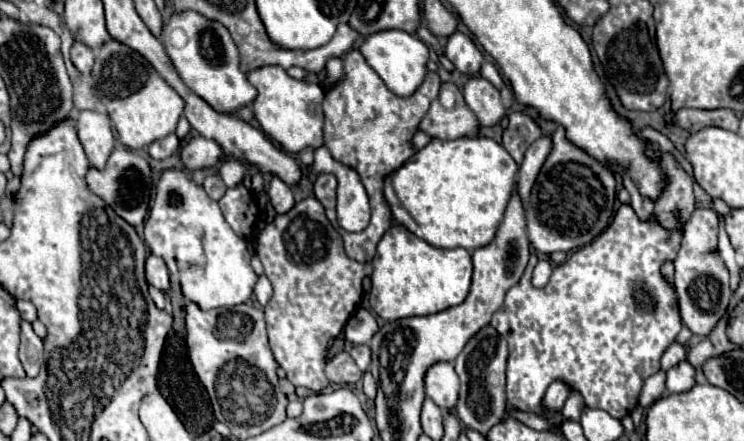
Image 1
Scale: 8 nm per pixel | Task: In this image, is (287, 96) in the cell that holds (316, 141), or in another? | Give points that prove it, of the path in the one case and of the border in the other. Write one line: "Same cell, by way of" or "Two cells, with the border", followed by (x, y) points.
Same cell, by way of (281, 102)

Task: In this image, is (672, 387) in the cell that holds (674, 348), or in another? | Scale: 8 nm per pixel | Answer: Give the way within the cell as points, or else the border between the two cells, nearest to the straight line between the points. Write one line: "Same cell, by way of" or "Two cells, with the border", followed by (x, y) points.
Two cells, with the border (666, 372), (669, 369), (671, 369), (671, 367), (676, 367), (679, 363), (682, 363), (683, 361), (687, 360)

